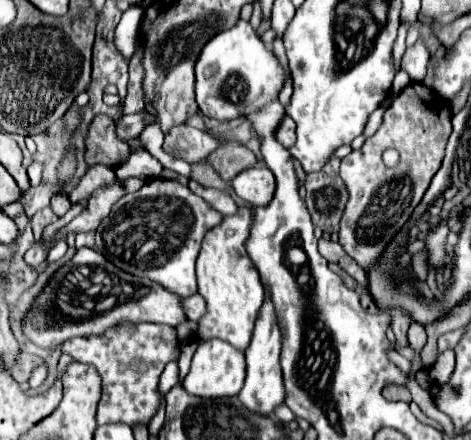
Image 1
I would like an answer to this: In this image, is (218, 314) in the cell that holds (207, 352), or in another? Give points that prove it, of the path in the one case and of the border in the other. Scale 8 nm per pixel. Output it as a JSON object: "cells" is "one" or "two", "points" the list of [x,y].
{"cells":"two","points":[[199,344],[213,338],[218,338],[219,340],[229,342],[239,352],[244,353]]}

